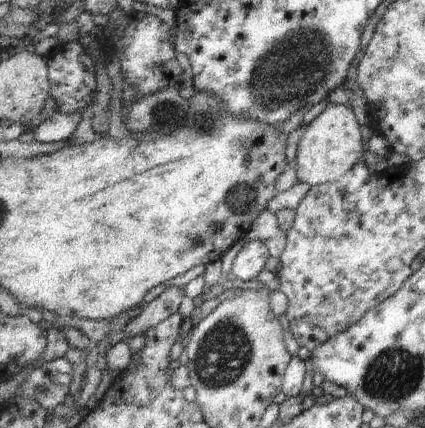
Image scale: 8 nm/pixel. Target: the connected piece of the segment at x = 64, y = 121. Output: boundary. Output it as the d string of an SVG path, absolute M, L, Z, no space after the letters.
M56 111L51 118L46 119L34 130L34 138L40 143L68 143L72 134L78 128L81 112L76 114L62 114Z

